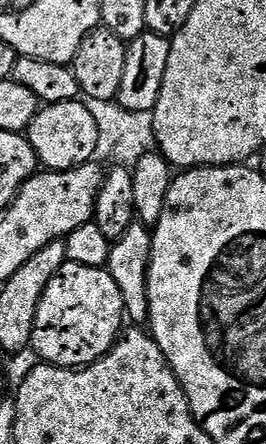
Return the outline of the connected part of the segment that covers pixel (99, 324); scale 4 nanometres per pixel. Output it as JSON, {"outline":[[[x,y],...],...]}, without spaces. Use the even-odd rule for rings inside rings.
{"outline":[[[66,262],[40,299],[31,346],[36,347],[43,362],[56,367],[89,367],[116,346],[125,327],[122,293],[110,272],[103,267]]]}

